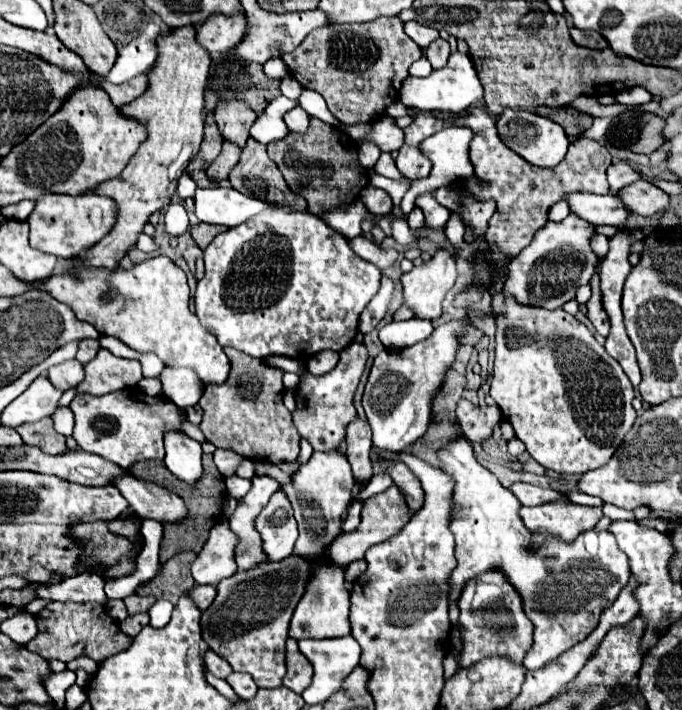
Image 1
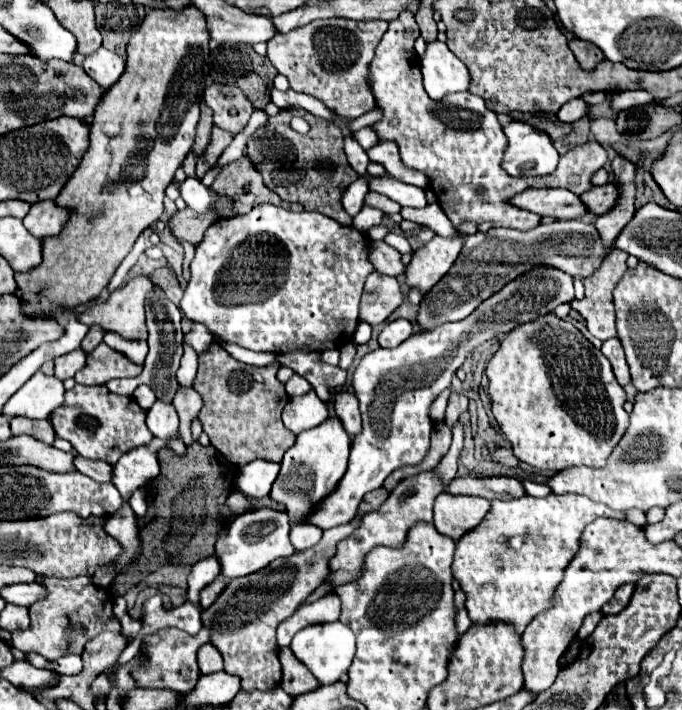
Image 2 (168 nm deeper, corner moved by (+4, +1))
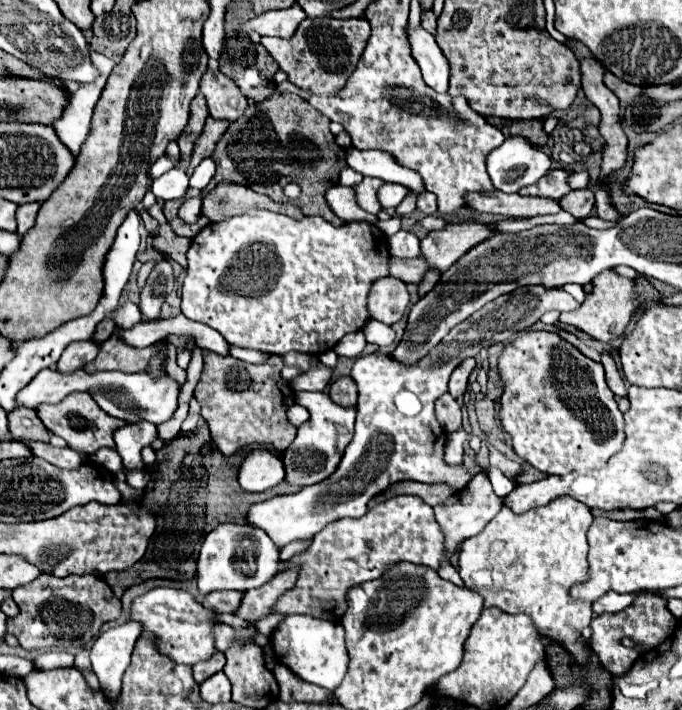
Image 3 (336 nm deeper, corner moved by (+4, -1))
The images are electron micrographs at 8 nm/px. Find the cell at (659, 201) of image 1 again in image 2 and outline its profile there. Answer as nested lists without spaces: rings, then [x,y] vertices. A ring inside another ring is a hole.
[[[612,182],[604,184],[604,186],[594,186],[590,188],[590,192],[584,192],[580,196],[582,204],[586,204],[586,210],[590,214],[596,214],[596,216],[602,216],[604,212],[608,212],[614,202],[616,202],[616,196],[618,196],[618,190]]]

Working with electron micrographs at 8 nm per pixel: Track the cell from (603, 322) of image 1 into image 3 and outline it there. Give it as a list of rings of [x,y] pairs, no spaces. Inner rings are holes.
[[[604,270],[592,280],[592,292],[586,294],[586,300],[572,312],[562,312],[560,322],[572,324],[584,330],[588,336],[600,342],[610,342],[624,336],[628,322],[634,314],[634,280],[628,280],[614,270]]]

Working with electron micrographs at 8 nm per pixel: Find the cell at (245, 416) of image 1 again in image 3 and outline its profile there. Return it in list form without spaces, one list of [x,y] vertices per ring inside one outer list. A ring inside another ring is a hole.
[[[204,350],[204,370],[196,384],[194,398],[202,406],[202,416],[210,428],[214,444],[224,456],[236,454],[244,446],[274,446],[284,452],[296,438],[296,428],[288,424],[286,410],[294,402],[290,384],[282,380],[282,358],[272,356],[266,364],[248,364],[232,356]]]

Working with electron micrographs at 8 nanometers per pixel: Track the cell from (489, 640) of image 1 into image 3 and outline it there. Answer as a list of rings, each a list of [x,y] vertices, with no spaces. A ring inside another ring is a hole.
[[[556,498],[546,506],[514,514],[506,504],[474,538],[466,538],[458,552],[458,572],[466,588],[484,598],[484,608],[498,606],[506,614],[528,614],[534,626],[560,642],[578,664],[588,662],[592,608],[568,596],[572,584],[586,580],[588,528],[592,510],[574,498]]]

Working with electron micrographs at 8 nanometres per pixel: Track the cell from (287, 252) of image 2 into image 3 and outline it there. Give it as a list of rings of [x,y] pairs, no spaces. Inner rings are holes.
[[[250,208],[242,216],[208,224],[188,250],[188,274],[182,288],[182,314],[218,330],[230,344],[268,354],[292,350],[322,354],[332,350],[342,336],[358,332],[368,320],[366,296],[370,282],[388,276],[388,238],[372,224],[350,222],[340,228],[320,216],[294,220],[270,210]]]

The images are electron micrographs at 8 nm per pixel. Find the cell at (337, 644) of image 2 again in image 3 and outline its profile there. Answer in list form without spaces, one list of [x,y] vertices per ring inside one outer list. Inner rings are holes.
[[[306,614],[286,616],[274,630],[272,644],[280,662],[286,664],[294,674],[330,692],[336,690],[336,686],[344,680],[344,674],[348,672],[350,656],[346,650],[346,632],[340,622],[320,620]]]

